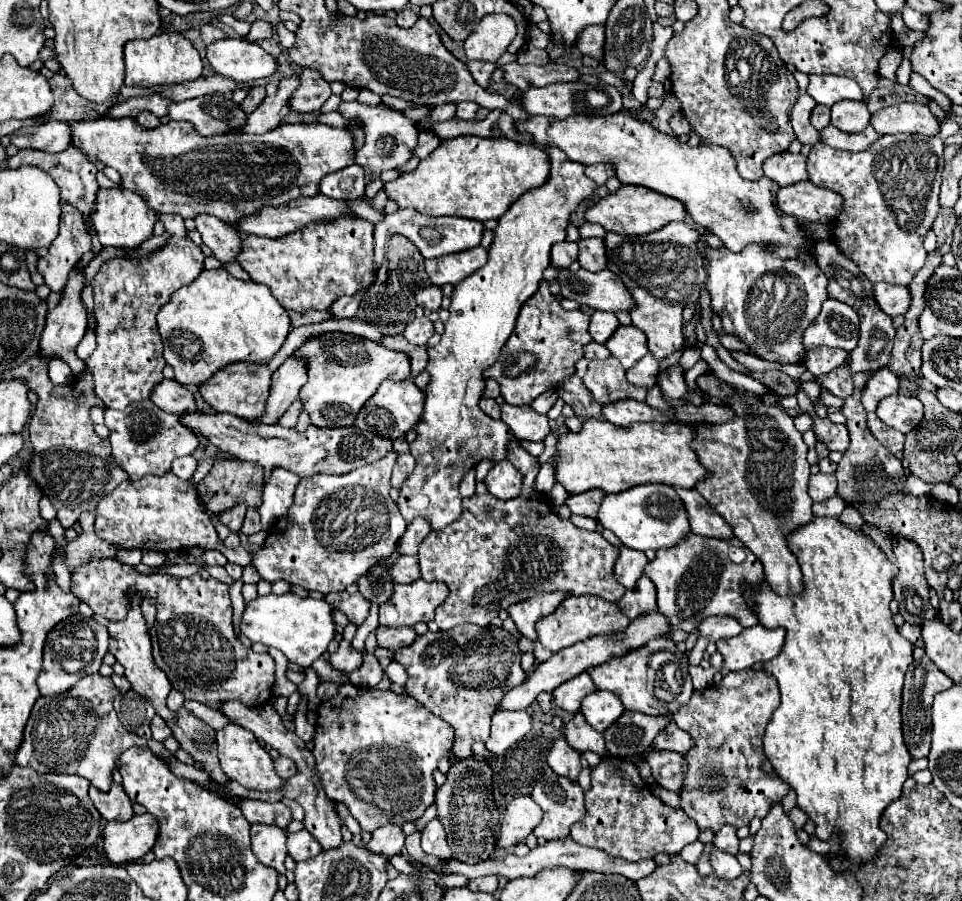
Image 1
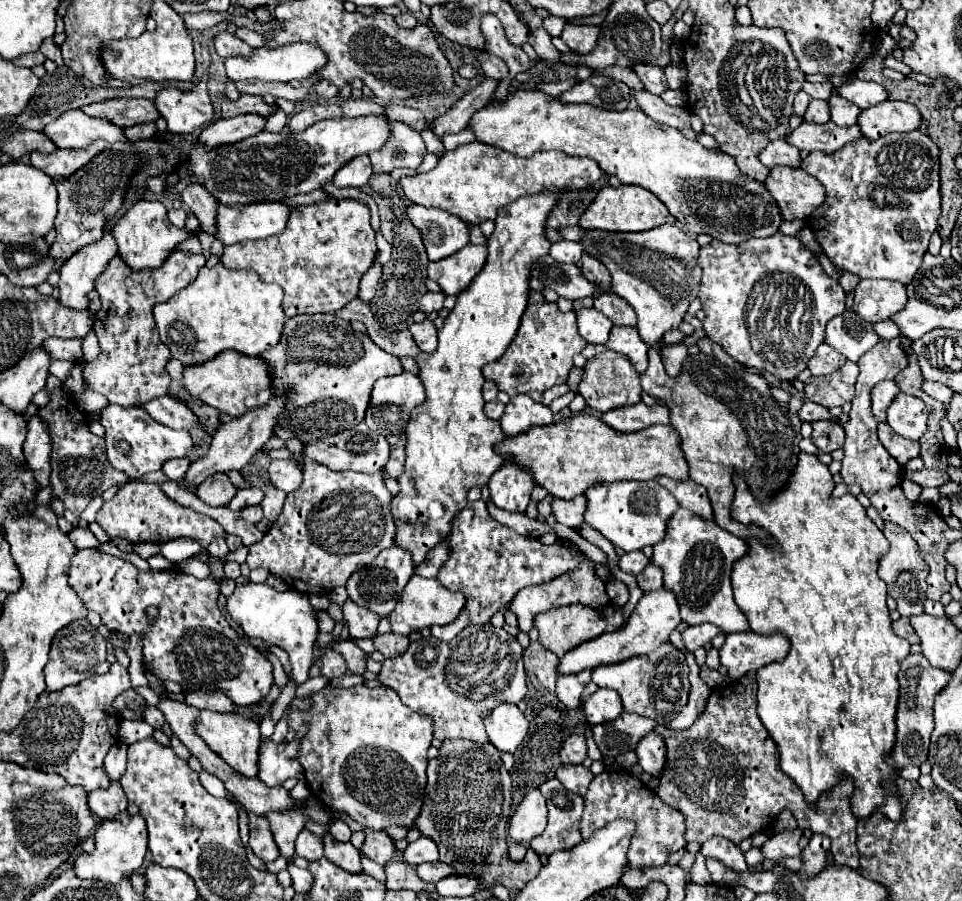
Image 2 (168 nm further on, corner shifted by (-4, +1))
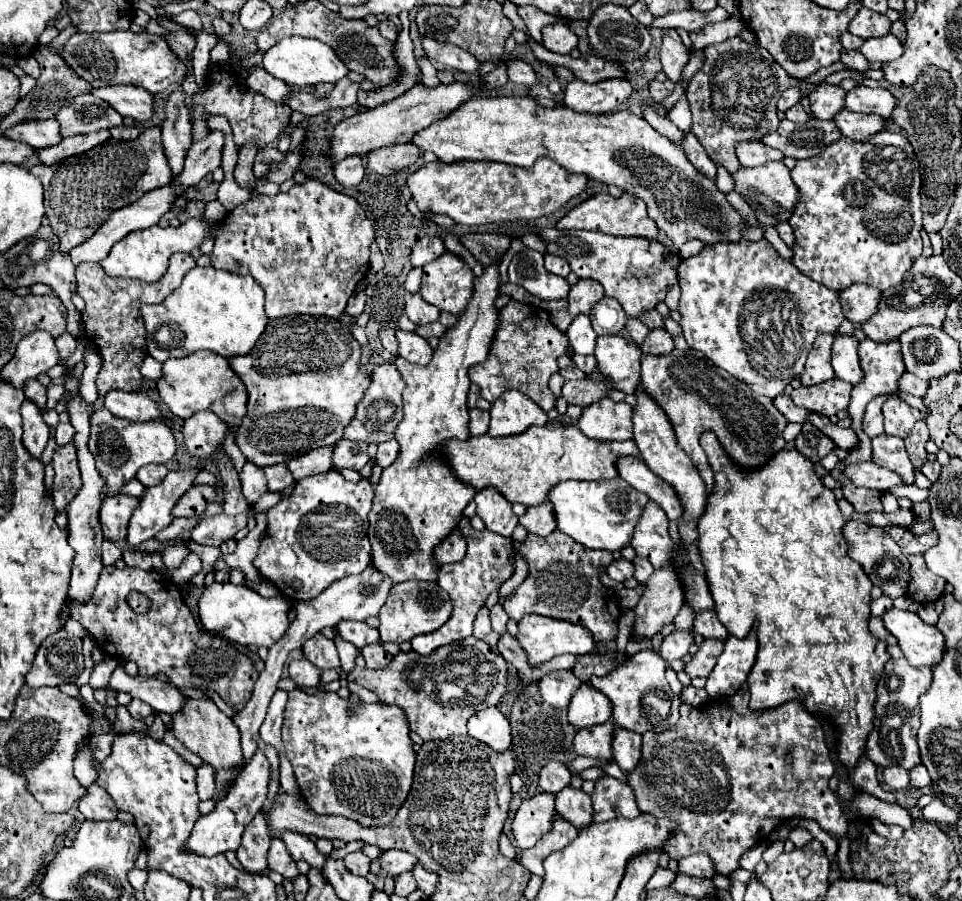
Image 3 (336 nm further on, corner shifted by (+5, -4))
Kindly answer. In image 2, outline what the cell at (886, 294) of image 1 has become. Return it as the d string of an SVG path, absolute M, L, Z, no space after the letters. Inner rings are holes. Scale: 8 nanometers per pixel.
M862 279L854 291L854 311L868 323L890 319L906 305L906 287L898 281Z

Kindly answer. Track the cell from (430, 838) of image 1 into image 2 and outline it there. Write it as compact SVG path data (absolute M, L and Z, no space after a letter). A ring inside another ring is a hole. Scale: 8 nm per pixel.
M418 837L404 849L404 861L410 865L420 865L426 861L438 861L438 847L426 837Z

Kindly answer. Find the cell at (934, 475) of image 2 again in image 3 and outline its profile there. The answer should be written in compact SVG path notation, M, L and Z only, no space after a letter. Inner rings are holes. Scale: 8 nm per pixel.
M861 462L845 468L845 474L853 480L853 484L863 486L863 488L873 488L879 492L887 492L893 486L905 486L901 476L897 472L885 470L877 466L875 462Z

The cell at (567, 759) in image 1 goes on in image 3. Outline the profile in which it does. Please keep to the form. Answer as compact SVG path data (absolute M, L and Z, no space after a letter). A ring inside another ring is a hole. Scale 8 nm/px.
M571 784L555 794L557 812L569 820L575 828L587 828L591 824L591 796Z

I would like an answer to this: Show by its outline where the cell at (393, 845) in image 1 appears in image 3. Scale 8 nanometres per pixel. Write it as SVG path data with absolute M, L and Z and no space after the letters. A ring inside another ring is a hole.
M351 852L351 854L347 854L347 856L343 858L343 862L345 862L345 866L347 866L353 874L357 874L357 876L367 876L367 874L369 874L371 858L365 856L363 852Z

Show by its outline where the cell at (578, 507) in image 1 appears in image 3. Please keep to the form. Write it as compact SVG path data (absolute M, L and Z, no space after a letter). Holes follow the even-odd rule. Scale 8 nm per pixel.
M543 502L539 506L527 508L527 512L519 518L519 524L525 526L531 534L537 536L549 536L553 530L557 530L557 518L551 502Z

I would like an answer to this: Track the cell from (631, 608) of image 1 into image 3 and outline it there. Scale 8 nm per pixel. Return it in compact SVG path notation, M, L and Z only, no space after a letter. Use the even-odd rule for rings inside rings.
M639 556L633 560L633 564L635 564L635 576L633 576L633 578L635 578L639 584L645 584L645 582L649 580L649 576L653 574L655 568L653 568L645 558L639 558Z

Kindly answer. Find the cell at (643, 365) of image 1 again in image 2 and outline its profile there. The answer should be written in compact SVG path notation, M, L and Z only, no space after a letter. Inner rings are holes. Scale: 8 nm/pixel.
M656 347L648 351L648 371L640 377L644 393L666 401L670 409L670 425L678 431L682 453L690 465L690 477L708 489L714 509L714 521L736 537L768 537L756 525L742 525L730 517L734 499L734 469L744 477L750 491L758 499L774 495L790 477L800 453L800 419L790 411L788 403L772 397L764 375L732 369L702 351L686 357L684 373L668 377Z

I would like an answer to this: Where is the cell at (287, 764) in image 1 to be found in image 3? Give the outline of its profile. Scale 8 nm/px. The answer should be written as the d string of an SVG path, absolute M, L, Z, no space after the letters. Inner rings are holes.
M257 748L253 758L249 760L249 764L241 770L241 774L235 776L229 794L223 800L219 800L215 810L205 814L193 828L193 834L189 836L189 844L187 844L189 850L193 850L195 854L201 854L201 856L215 856L215 854L221 854L227 850L237 850L239 842L241 842L243 826L249 820L253 820L253 816L265 804L269 780L271 780L271 764L269 764L265 752L261 748Z

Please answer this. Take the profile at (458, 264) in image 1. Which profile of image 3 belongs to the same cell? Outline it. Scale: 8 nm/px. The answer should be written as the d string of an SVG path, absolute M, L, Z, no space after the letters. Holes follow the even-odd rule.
M445 252L441 258L437 258L437 262L429 262L427 266L423 266L423 284L419 294L425 302L437 306L439 310L459 314L473 294L473 278L473 270L459 256Z

